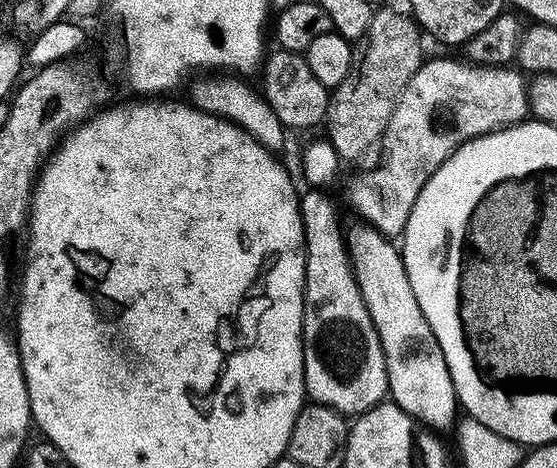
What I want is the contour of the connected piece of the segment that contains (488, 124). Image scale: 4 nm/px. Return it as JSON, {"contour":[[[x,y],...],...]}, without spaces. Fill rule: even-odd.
{"contour":[[[441,56],[438,60],[426,59],[421,69],[411,78],[411,82],[407,82],[391,114],[391,122],[387,122],[385,133],[379,141],[381,153],[373,168],[366,172],[357,172],[349,180],[349,200],[353,203],[354,210],[361,215],[358,217],[364,223],[377,228],[384,236],[400,237],[415,206],[415,198],[419,198],[431,174],[435,174],[435,170],[443,166],[445,159],[460,144],[466,144],[476,136],[496,132],[498,128],[510,128],[513,124],[522,123],[529,115],[527,80],[516,67],[475,64],[464,58],[452,60],[449,56]]]}

